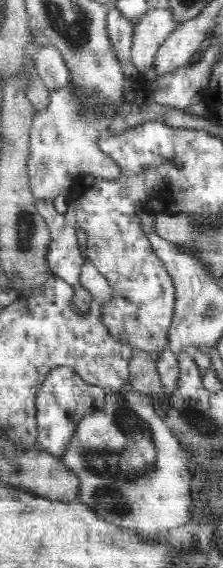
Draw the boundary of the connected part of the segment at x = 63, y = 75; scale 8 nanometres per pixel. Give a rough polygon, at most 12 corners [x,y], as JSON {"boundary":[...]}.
{"boundary":[[54,45],[39,48],[36,68],[51,91],[70,85],[70,69]]}

